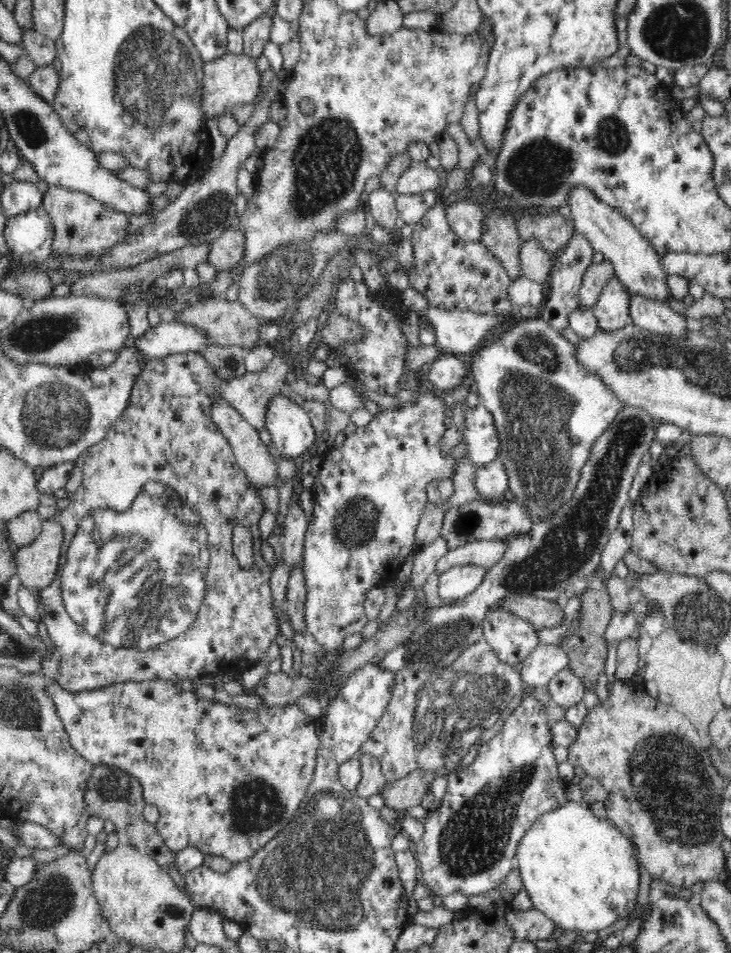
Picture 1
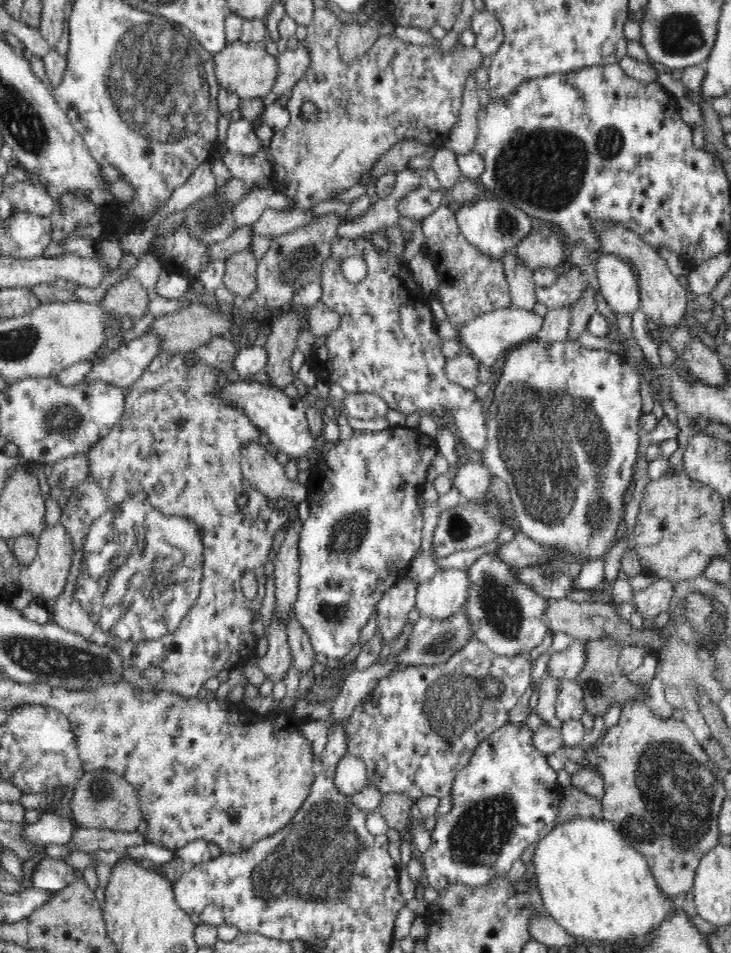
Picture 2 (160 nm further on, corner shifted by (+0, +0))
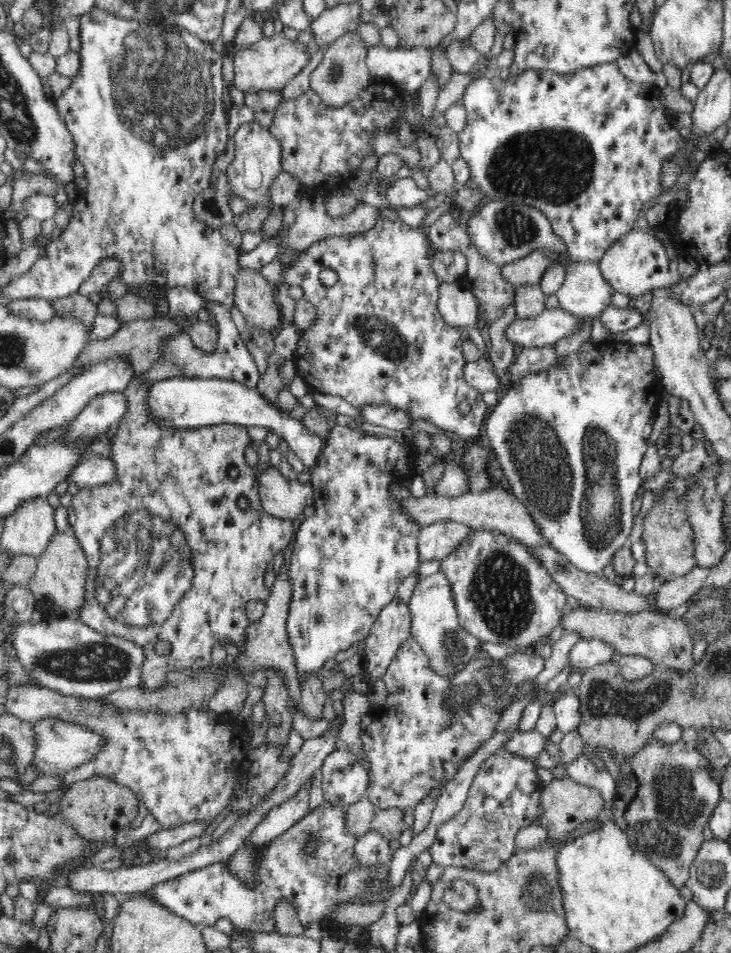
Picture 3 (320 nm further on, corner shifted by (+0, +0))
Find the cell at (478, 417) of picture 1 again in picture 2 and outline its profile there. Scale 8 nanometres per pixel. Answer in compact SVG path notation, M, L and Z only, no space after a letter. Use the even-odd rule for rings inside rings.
M394 225L393 227L388 227L385 230L385 237L387 238L389 244L389 251L385 253L380 253L380 251L376 251L376 248L368 239L347 239L344 237L336 236L334 240L331 242L331 256L328 260L324 261L323 268L319 274L320 286L322 286L322 295L321 295L321 303L329 306L334 312L337 312L341 316L340 326L330 332L328 336L324 336L322 338L316 338L314 343L314 353L313 359L308 359L307 361L310 363L312 369L314 369L314 373L316 373L316 377L322 381L326 381L330 384L338 384L338 386L342 387L346 393L373 393L377 396L380 396L387 404L390 409L398 411L404 415L410 415L413 413L425 412L429 414L438 415L440 418L445 414L445 411L450 414L451 418L454 418L457 424L457 435L460 437L461 442L468 448L470 452L475 454L482 454L484 450L486 450L486 446L488 444L488 428L485 420L485 413L483 410L483 400L480 401L476 398L476 394L469 389L463 388L459 386L456 382L451 382L446 375L446 363L447 359L442 355L442 343L444 340L438 335L438 330L436 329L436 322L434 321L434 315L432 315L432 311L430 310L430 302L431 297L426 294L422 287L420 287L420 283L418 283L418 279L416 279L415 272L408 265L404 259L402 259L402 252L404 252L404 248L406 248L406 244L408 242L409 236L406 232L401 228L401 226ZM349 256L360 256L360 258L364 259L364 262L367 264L367 276L365 279L360 280L357 283L351 283L344 277L344 273L342 273L342 269L340 265L345 258Z

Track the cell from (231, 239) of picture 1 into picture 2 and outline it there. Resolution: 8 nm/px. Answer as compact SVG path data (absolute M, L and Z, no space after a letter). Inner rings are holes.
M251 247L228 256L224 261L222 285L233 295L248 298L256 290L257 260Z

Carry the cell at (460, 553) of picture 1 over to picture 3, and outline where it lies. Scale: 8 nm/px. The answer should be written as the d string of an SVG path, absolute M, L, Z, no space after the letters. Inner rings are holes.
M530 546L534 557L546 567L552 579L560 585L560 589L570 599L579 605L590 606L592 608L603 608L610 612L623 612L624 614L634 614L638 611L654 610L651 595L641 596L634 592L624 591L620 587L620 582L613 578L604 578L600 574L587 573L576 568L562 553L556 552L552 546Z

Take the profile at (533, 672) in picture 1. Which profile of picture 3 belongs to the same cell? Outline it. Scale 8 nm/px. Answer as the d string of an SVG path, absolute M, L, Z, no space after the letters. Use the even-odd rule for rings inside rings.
M582 638L568 654L567 663L573 666L574 671L592 668L598 664L608 662L612 656L619 654L606 642L596 639Z

